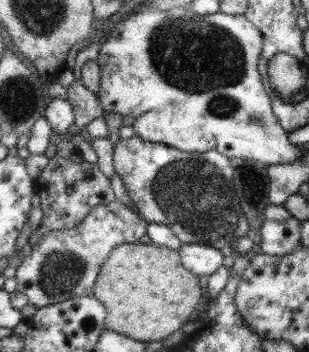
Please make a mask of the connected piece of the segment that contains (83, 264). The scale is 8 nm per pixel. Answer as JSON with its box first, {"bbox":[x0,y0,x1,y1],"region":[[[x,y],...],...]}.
{"bbox":[16,198,147,308],"region":[[[114,198],[110,203],[94,207],[91,212],[73,229],[51,230],[45,234],[41,241],[32,246],[30,255],[16,266],[16,291],[27,296],[28,304],[35,308],[61,303],[78,296],[91,296],[97,276],[100,274],[102,264],[109,258],[114,247],[122,243],[138,243],[145,233],[147,222],[138,218],[134,211],[124,206]]]}

